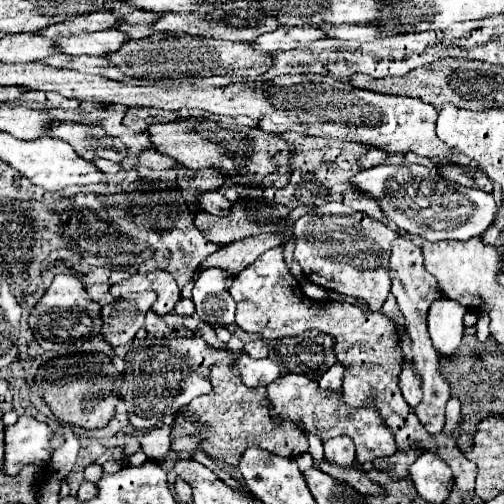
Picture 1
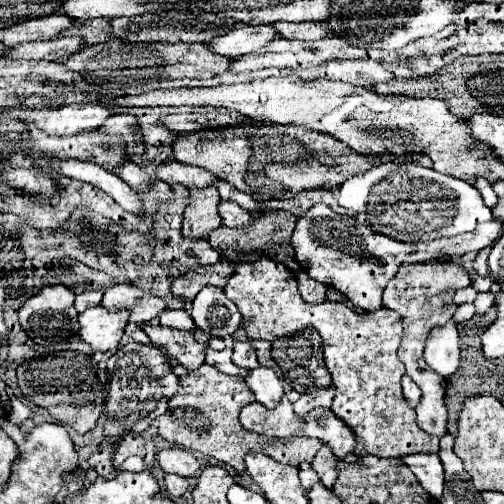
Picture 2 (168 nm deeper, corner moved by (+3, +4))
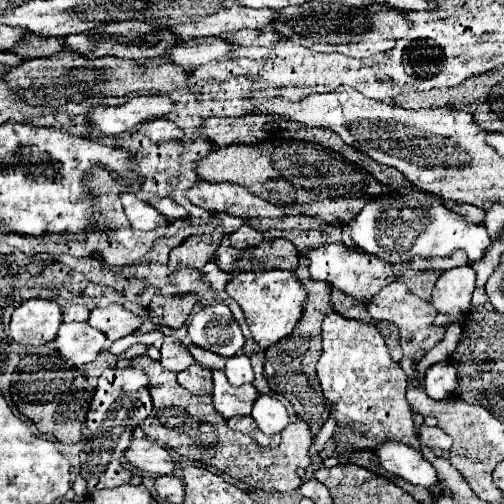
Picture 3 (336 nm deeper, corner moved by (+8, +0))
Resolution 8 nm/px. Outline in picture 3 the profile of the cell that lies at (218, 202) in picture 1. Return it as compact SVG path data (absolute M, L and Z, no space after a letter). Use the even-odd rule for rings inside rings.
M244 225L242 229L238 229L236 233L230 235L230 245L236 247L236 249L246 249L246 247L254 247L254 245L260 245L264 241L262 233L250 229L248 225Z

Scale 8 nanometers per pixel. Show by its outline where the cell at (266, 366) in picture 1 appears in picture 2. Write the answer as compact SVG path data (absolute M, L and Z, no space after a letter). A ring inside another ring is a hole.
M257 367L249 371L245 383L255 393L255 399L265 407L275 407L283 397L283 385L271 367Z

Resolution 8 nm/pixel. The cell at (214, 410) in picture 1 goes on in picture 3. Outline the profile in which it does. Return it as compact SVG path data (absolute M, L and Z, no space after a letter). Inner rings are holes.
M142 357L136 359L132 365L140 367L148 375L148 389L154 403L152 415L148 415L148 419L144 419L144 423L138 425L146 437L160 443L162 447L174 449L184 459L198 461L202 465L212 465L220 473L226 473L236 481L248 483L254 489L292 491L302 485L302 479L298 477L296 469L298 467L306 469L310 465L308 447L312 443L310 429L302 419L286 427L286 431L282 433L282 443L278 447L260 447L248 435L228 429L226 419L214 409L210 395L204 397L190 395L176 381L176 375L172 371L166 371L158 361Z

